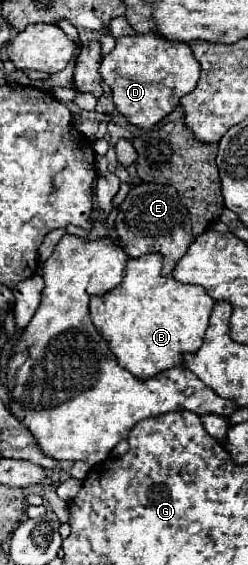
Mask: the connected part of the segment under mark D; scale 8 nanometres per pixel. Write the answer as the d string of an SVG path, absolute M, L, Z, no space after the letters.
M146 32L118 38L114 50L100 62L100 76L112 88L118 112L134 126L150 128L170 114L182 96L194 90L200 78L200 64L188 44Z

